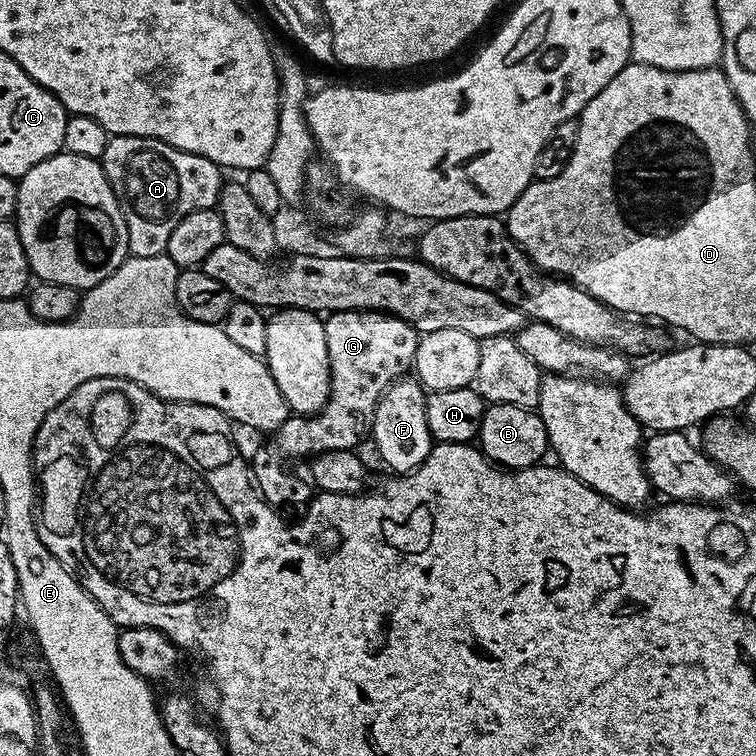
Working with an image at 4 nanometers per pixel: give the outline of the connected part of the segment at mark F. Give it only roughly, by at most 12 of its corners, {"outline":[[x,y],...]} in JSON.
{"outline":[[401,378],[378,402],[371,439],[393,473],[434,441],[426,389]]}

